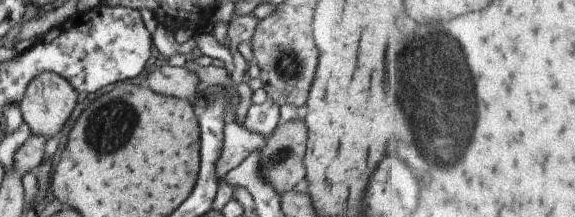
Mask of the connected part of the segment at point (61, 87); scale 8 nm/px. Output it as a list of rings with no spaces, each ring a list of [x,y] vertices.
[[[55,73],[37,74],[25,88],[23,98],[19,100],[19,111],[23,123],[29,128],[30,134],[43,138],[56,138],[76,105],[78,93],[71,88],[67,80]]]

